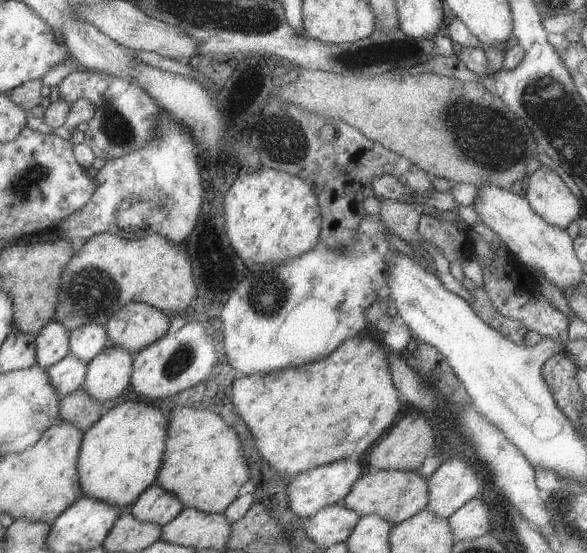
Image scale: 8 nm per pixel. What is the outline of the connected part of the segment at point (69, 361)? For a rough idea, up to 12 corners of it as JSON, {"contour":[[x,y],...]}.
{"contour":[[67,354],[47,368],[51,386],[65,398],[83,390],[87,362]]}

